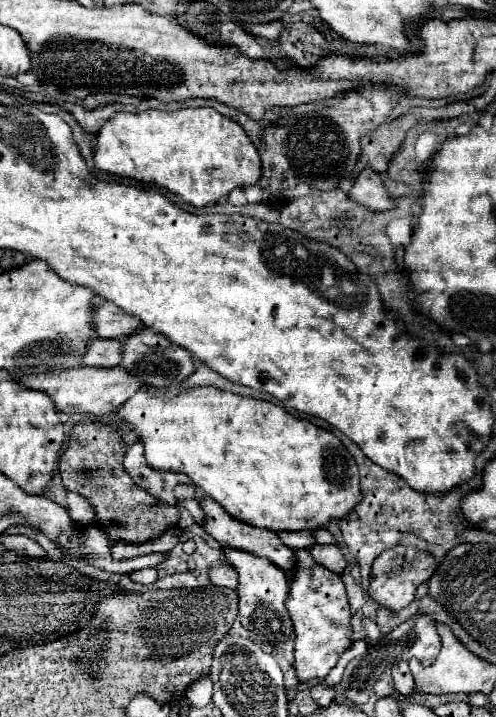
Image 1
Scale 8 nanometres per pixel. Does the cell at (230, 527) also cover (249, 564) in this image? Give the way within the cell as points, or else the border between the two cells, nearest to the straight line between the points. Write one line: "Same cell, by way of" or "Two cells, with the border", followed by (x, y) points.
Two cells, with the border (222, 546), (246, 551), (251, 553), (251, 555), (268, 559), (279, 569), (282, 569), (289, 579)

